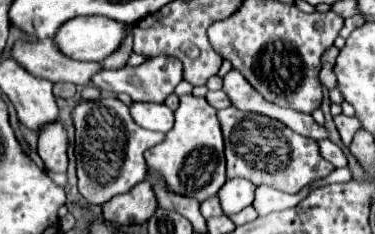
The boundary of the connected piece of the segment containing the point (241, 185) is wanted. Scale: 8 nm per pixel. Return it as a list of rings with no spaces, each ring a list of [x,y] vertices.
[[[243,178],[227,180],[223,184],[223,188],[219,190],[219,198],[221,198],[223,214],[237,214],[245,206],[253,204],[253,200],[255,200],[255,184],[251,184],[249,180],[243,180]]]

